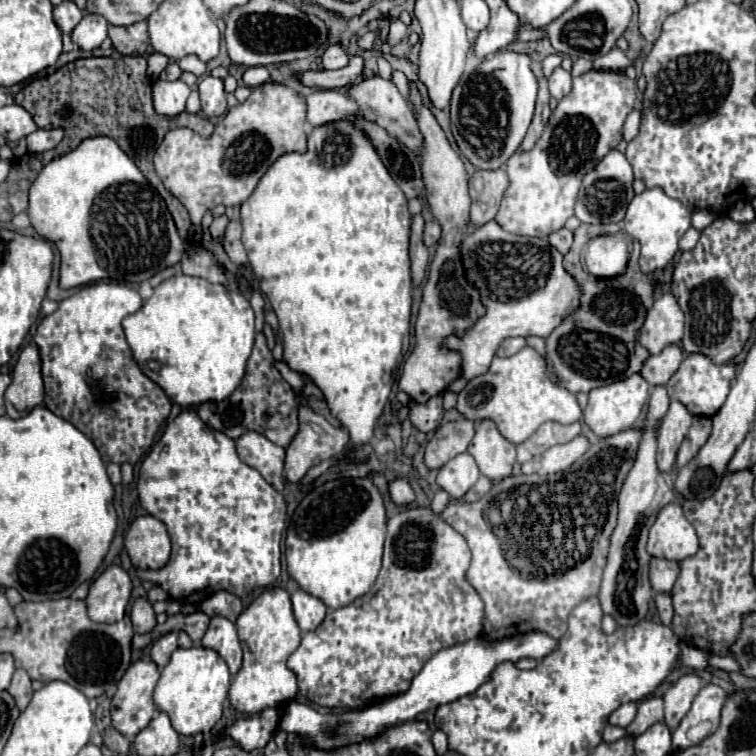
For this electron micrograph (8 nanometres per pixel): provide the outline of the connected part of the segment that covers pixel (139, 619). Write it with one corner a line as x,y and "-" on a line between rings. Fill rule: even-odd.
138,597
132,603
132,625
134,633
148,633
156,625
156,613
146,597

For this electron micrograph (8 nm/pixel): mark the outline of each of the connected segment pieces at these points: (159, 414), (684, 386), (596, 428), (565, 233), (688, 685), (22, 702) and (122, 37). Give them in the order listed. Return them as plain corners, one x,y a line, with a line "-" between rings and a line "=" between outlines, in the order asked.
92,283
82,287
72,297
62,299
58,309
42,319
34,335
34,343
40,347
42,357
42,377
46,387
44,405
54,415
70,421
86,437
90,437
104,463
138,463
148,453
172,407
166,393
140,371
124,339
122,319
130,313
136,313
140,307
142,299
138,291
120,283
=
690,353
678,367
678,371
670,377
666,383
670,399
682,401
692,415
698,417
710,417
718,411
718,403
724,403
724,389
730,387
730,383
736,379
738,367
736,363
724,363
724,365
714,365
710,357
702,353
=
634,373
628,379
592,389
588,393
588,405
584,409
584,421
600,437
610,437
614,433
630,429
636,423
636,419
640,417
644,403
648,401
648,393
650,393
650,385
640,373
=
562,227
562,229
558,229
558,233
550,233
548,241
550,241
550,245
554,245
554,249
558,249
560,253
566,253
572,245
572,231
=
684,675
680,677
664,695
664,723
674,731
684,715
690,711
690,705
696,693
702,687
702,679
698,675
=
16,669
12,683
8,687
8,693
14,697
16,705
20,711
24,711
32,699
32,687
30,687
30,677
24,669
=
146,21
134,23
130,27
108,27
108,37
114,49
122,55
144,55
148,49
148,25

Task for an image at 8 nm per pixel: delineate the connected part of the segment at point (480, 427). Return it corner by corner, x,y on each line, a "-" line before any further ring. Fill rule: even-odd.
490,419
478,421
468,453
476,459
480,473
490,477
490,481
508,477
516,461
516,445
504,439

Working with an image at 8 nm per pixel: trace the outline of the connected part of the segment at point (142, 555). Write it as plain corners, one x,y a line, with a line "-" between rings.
138,517
124,539
130,561
138,569
160,569
170,559
170,537
166,525
152,517

